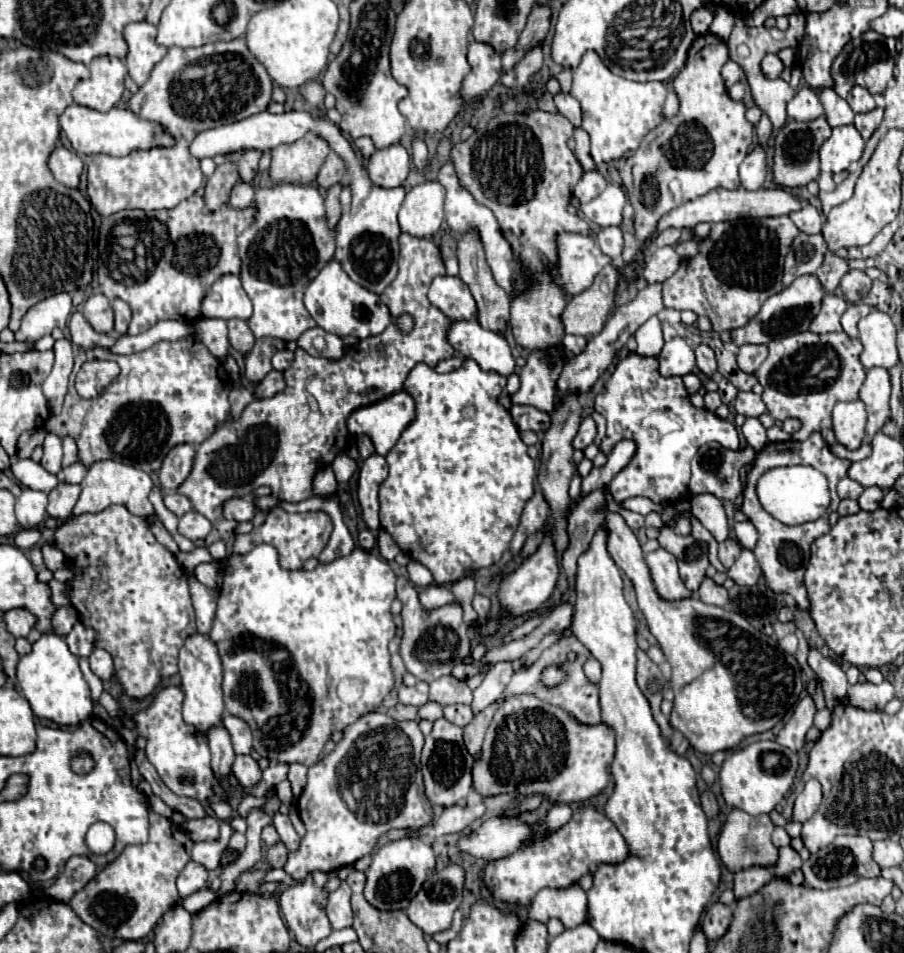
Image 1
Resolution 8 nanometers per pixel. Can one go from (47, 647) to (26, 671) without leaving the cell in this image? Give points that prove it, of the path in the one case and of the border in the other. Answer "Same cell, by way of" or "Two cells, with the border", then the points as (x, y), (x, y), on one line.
Same cell, by way of (37, 658)

